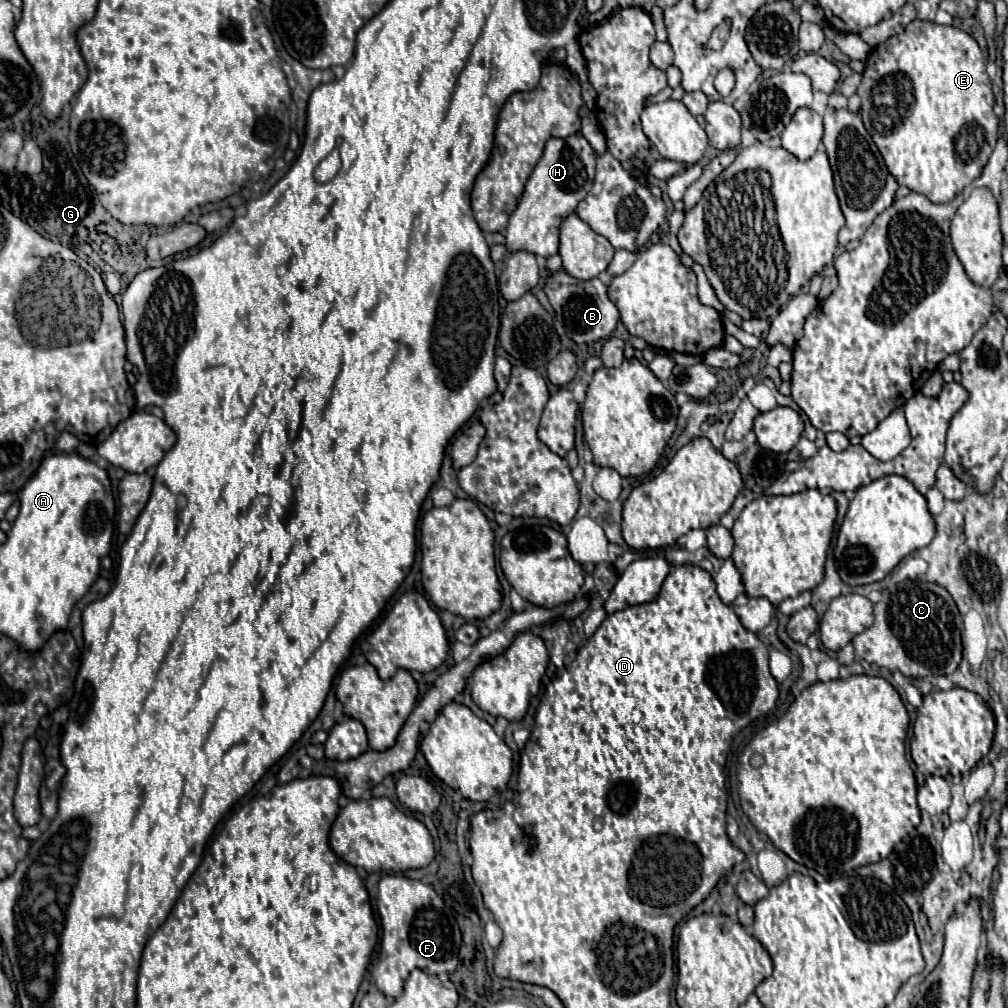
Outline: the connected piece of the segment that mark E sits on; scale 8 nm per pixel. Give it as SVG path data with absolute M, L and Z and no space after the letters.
M915 19L903 33L875 47L865 61L863 83L857 95L863 101L859 111L863 123L883 155L889 173L899 185L925 195L933 203L947 203L971 185L987 165L999 137L999 117L993 113L995 99L985 73L985 57L977 41L953 25Z

